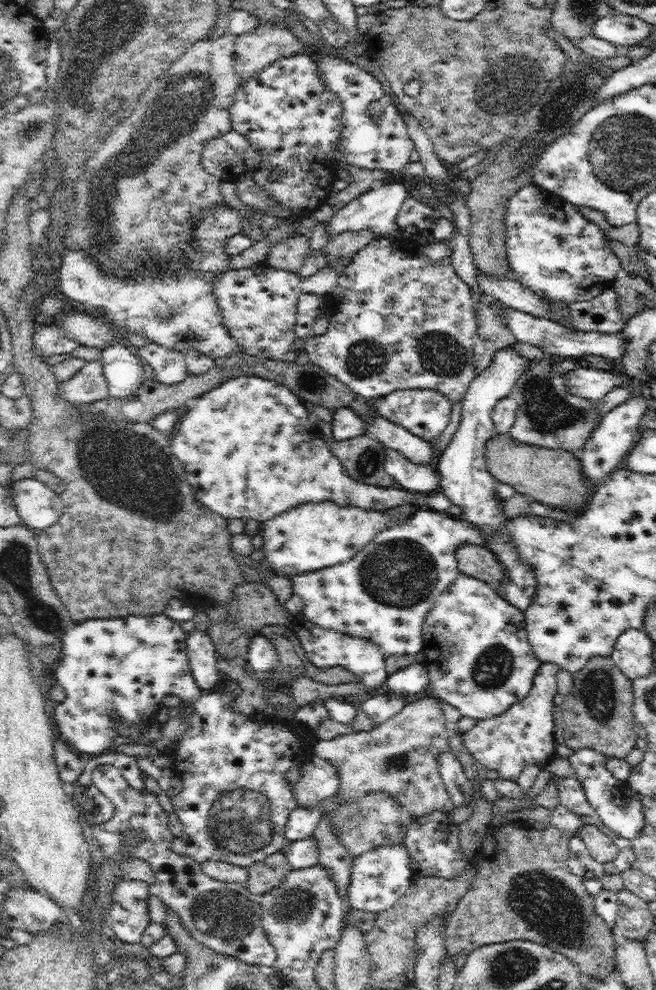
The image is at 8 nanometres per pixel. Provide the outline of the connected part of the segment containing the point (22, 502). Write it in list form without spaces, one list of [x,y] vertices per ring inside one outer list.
[[[24,476],[22,480],[12,481],[7,490],[21,524],[27,527],[44,530],[56,523],[63,514],[61,495],[34,477]]]

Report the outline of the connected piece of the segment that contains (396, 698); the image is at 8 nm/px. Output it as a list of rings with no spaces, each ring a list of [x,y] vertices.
[[[381,690],[369,699],[361,699],[360,705],[374,722],[375,727],[378,727],[396,716],[398,712],[402,712],[401,708],[407,703],[402,697],[403,695]]]

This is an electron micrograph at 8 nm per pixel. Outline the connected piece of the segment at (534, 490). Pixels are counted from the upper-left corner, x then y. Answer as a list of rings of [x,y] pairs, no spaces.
[[[497,432],[486,442],[485,457],[487,469],[498,480],[499,485],[510,485],[515,492],[552,508],[578,514],[594,495],[596,486],[588,485],[582,473],[580,459],[566,450],[524,444],[514,440],[508,433]]]

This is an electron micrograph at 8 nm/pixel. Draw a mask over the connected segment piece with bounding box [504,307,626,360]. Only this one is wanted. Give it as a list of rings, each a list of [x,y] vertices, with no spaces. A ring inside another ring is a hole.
[[[506,308],[506,316],[504,316],[504,322],[507,324],[509,330],[512,331],[514,338],[519,342],[528,342],[538,348],[542,348],[545,352],[555,354],[563,357],[578,357],[587,355],[602,356],[604,358],[610,358],[618,360],[624,356],[624,350],[626,350],[626,343],[624,339],[620,337],[621,334],[617,333],[601,333],[600,331],[576,331],[576,329],[570,329],[564,327],[562,323],[558,321],[552,321],[548,318],[534,317],[533,315],[521,312],[512,308]]]

